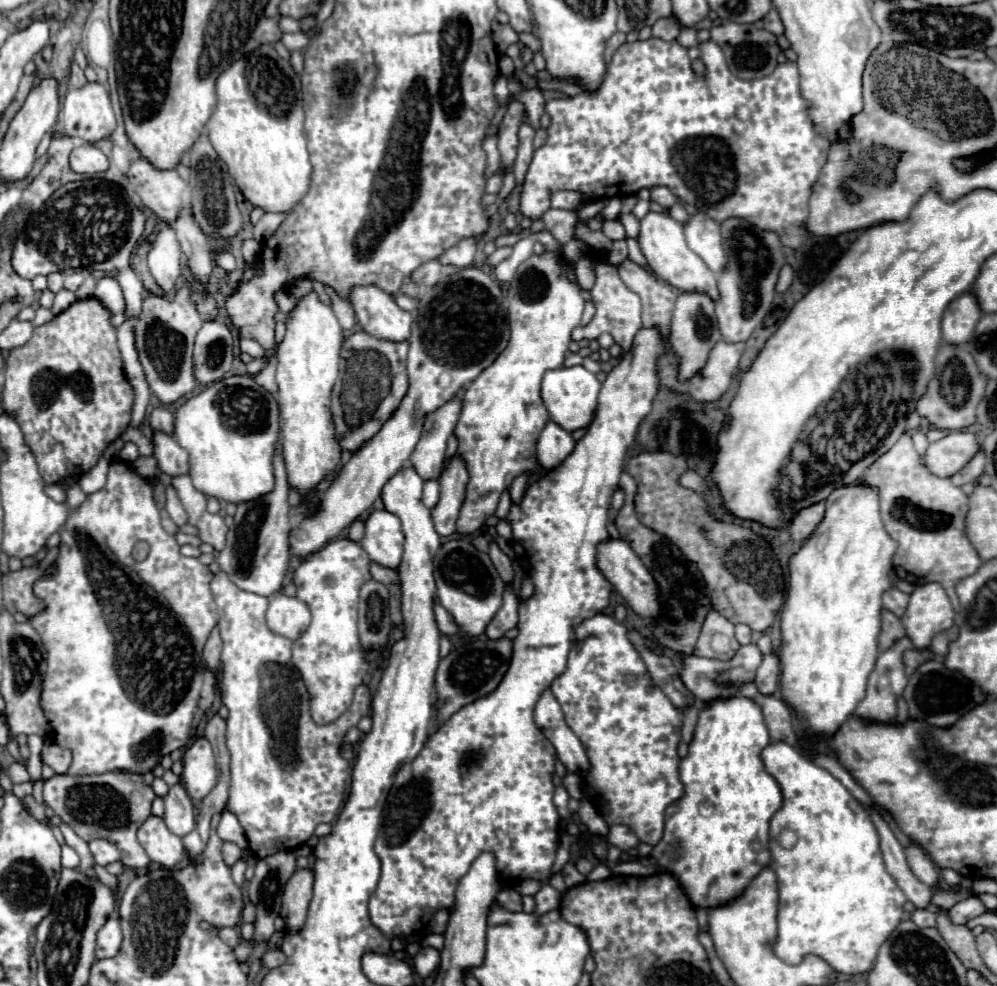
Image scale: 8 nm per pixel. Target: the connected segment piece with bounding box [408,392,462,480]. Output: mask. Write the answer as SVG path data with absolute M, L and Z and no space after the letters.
M458 392L448 404L440 406L436 412L430 412L424 418L422 436L408 460L410 466L416 468L422 480L436 480L444 466L448 436L456 428L456 420L460 418L462 392Z

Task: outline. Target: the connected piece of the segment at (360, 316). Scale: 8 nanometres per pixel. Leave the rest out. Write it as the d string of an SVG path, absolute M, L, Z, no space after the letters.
M356 286L350 290L350 304L356 312L358 326L378 338L384 340L408 340L412 314L402 310L394 296L384 292L382 288Z

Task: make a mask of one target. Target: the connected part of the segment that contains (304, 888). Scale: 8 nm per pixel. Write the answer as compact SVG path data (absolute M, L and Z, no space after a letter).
M300 868L288 880L282 896L282 918L286 922L286 932L298 932L304 926L306 910L312 900L314 872Z

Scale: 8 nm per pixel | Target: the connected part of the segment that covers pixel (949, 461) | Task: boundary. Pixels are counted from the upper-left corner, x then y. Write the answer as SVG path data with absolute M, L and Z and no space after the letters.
M950 432L946 438L928 446L922 464L934 476L952 476L978 452L978 448L980 442L974 434Z

